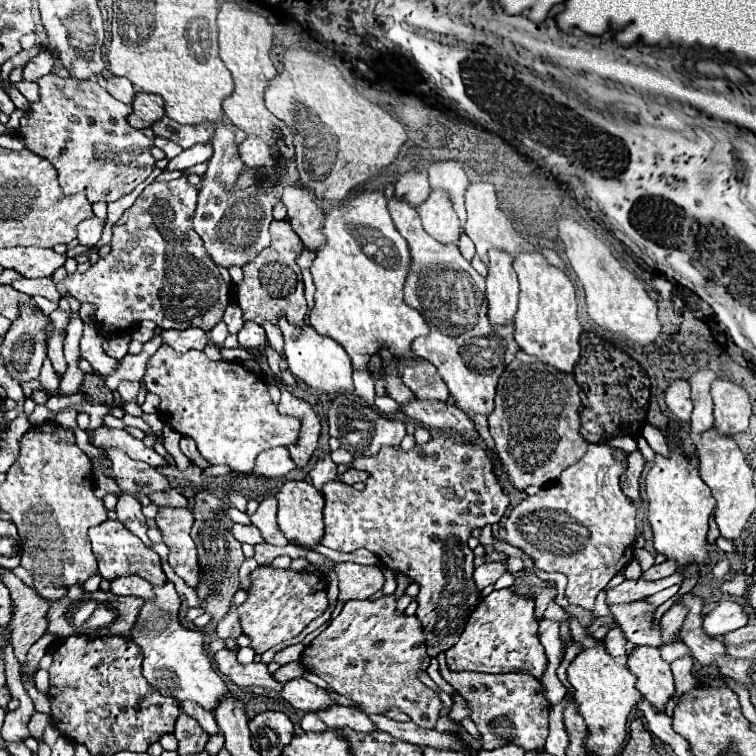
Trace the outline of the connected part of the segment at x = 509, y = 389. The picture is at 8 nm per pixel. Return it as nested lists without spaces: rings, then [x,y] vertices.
[[[523,350],[505,366],[497,382],[495,408],[487,420],[497,456],[515,488],[525,490],[533,484],[547,486],[555,482],[565,468],[583,458],[589,442],[579,432],[579,406],[579,386],[573,374],[547,366]]]

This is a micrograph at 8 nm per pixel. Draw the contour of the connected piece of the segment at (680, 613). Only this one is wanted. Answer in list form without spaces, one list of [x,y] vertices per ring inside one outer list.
[[[673,604],[663,616],[661,616],[661,628],[665,634],[665,642],[673,642],[673,634],[683,626],[687,608],[683,604]]]

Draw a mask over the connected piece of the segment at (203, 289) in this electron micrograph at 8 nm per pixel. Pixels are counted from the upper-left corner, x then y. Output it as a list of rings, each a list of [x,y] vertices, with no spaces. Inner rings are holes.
[[[185,176],[175,178],[171,182],[153,182],[149,184],[141,196],[135,200],[131,208],[119,218],[113,226],[111,252],[105,258],[99,258],[87,272],[69,274],[65,280],[57,282],[57,292],[61,296],[73,296],[79,304],[89,302],[95,306],[95,322],[99,330],[109,334],[123,334],[117,330],[131,330],[141,320],[155,322],[161,330],[187,330],[197,326],[209,332],[225,312],[229,304],[229,286],[221,278],[215,262],[207,254],[199,234],[193,230],[193,210],[197,206],[197,188],[191,186]],[[155,188],[165,188],[165,194],[159,194]]]

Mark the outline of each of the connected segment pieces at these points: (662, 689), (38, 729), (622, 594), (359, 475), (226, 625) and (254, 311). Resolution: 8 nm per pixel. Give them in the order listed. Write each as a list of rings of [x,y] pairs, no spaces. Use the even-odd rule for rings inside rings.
[[[635,646],[629,652],[629,670],[637,676],[637,690],[659,710],[665,710],[667,700],[673,696],[671,666],[661,658],[659,648]]]
[[[33,712],[31,720],[29,720],[29,732],[31,732],[31,736],[37,738],[37,740],[41,740],[43,730],[45,730],[47,724],[51,724],[51,718],[49,716],[45,716],[41,712]]]
[[[675,572],[675,574],[671,574],[667,578],[661,578],[657,582],[647,582],[643,578],[625,580],[615,588],[607,588],[605,594],[609,604],[623,604],[623,602],[645,600],[647,596],[651,596],[651,594],[663,590],[663,588],[669,588],[673,584],[681,584],[683,580],[685,580],[685,576],[681,572]]]
[[[349,468],[347,472],[343,472],[341,474],[341,478],[339,478],[343,484],[349,484],[349,486],[353,486],[355,482],[365,482],[367,480],[367,474],[363,474],[363,472],[357,472],[357,470],[353,470],[353,468]]]
[[[233,606],[229,608],[227,616],[225,616],[225,618],[221,618],[221,620],[217,622],[215,632],[217,632],[217,636],[219,636],[221,640],[241,636],[241,624],[239,624],[239,618],[237,618],[237,612],[235,612],[235,608],[233,608]]]
[[[273,220],[269,226],[269,234],[271,244],[261,254],[257,254],[257,258],[253,258],[243,266],[245,278],[237,288],[237,302],[243,308],[243,318],[255,324],[263,324],[265,320],[277,324],[277,318],[285,314],[289,322],[303,326],[307,302],[303,296],[301,270],[295,264],[297,256],[301,254],[301,238],[293,232],[291,224],[285,220]]]

